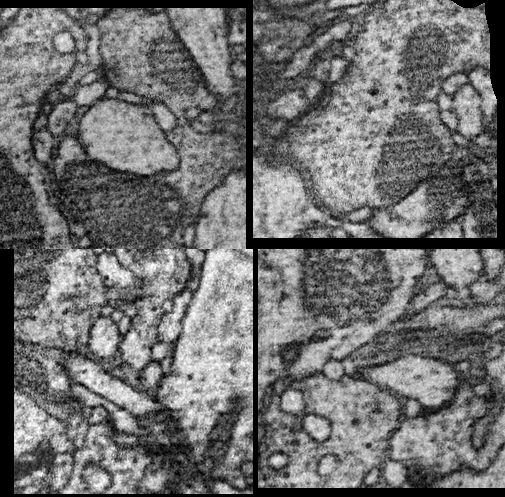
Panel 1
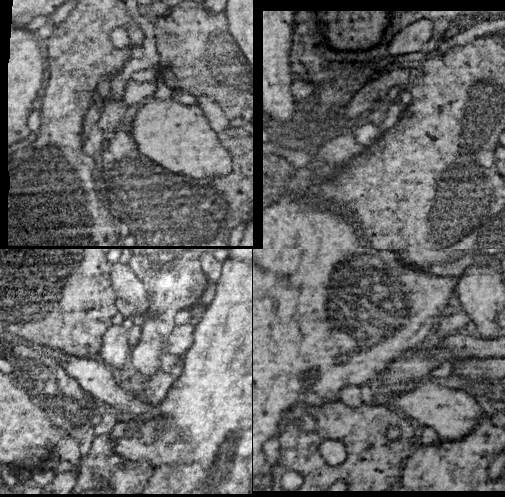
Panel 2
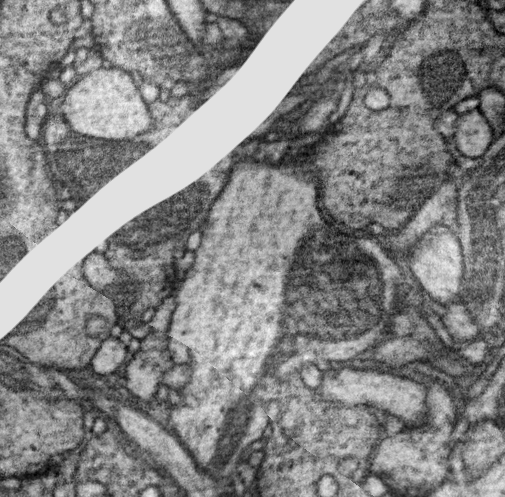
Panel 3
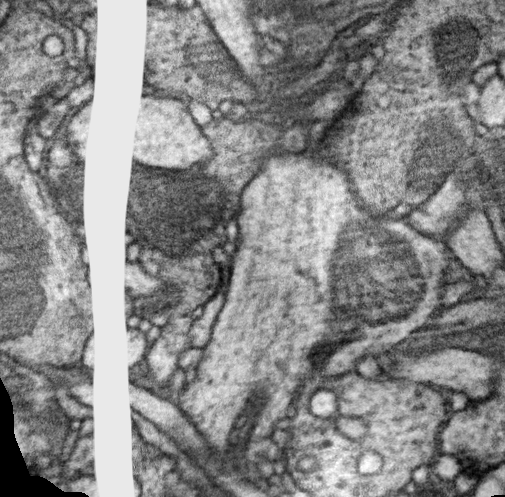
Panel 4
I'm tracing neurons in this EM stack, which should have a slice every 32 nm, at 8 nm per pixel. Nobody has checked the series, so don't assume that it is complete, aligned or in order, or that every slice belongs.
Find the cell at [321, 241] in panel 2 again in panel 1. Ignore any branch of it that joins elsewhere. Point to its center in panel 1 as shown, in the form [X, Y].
[277, 291]

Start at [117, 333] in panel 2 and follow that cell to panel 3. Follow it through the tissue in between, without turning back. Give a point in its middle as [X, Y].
[113, 354]

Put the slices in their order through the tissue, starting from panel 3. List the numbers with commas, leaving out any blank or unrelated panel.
3, 4, 1, 2

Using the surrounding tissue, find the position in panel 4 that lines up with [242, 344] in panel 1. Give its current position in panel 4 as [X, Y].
[267, 345]

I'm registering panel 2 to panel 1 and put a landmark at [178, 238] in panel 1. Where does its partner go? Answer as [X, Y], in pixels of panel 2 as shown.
[224, 240]

